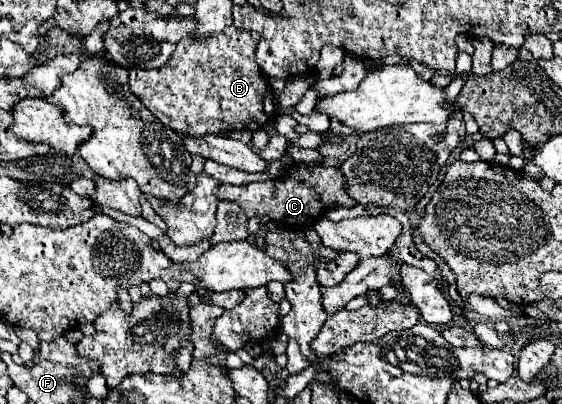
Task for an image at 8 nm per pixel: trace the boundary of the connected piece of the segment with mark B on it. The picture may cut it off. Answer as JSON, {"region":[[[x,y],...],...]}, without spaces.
{"region":[[[226,27],[218,35],[210,35],[206,43],[192,43],[190,37],[182,39],[176,45],[174,55],[168,59],[166,65],[158,69],[130,69],[128,85],[140,101],[146,105],[154,117],[158,117],[164,125],[174,127],[176,131],[190,131],[190,135],[204,135],[204,133],[228,133],[228,131],[258,131],[274,121],[278,107],[276,97],[268,79],[262,77],[262,71],[256,63],[256,47],[258,47],[258,33],[256,31],[238,31],[234,27]]]}

